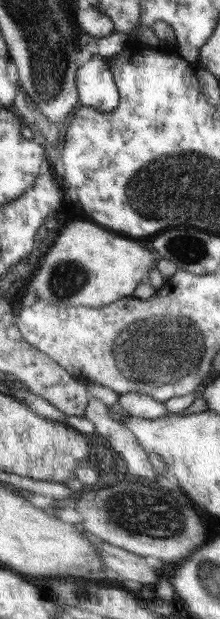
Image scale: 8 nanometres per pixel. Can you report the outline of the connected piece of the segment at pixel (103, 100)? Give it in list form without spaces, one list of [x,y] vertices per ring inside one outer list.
[[[93,55],[77,72],[81,105],[95,107],[103,112],[111,112],[117,108],[121,95],[105,57]]]

